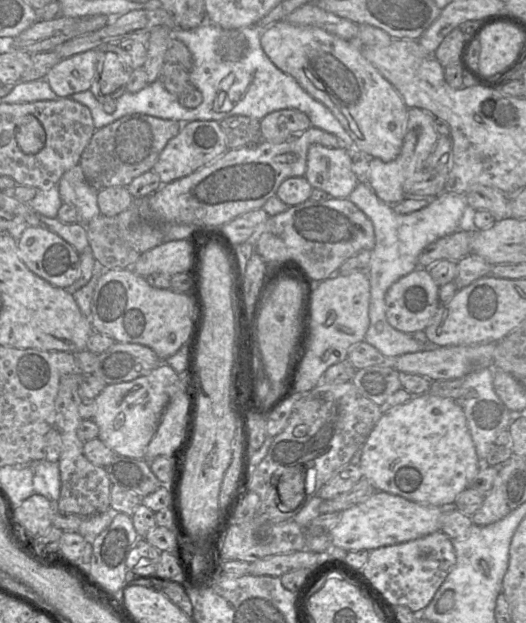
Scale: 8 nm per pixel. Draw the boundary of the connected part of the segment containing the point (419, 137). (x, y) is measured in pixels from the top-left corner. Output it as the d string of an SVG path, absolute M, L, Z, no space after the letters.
M408 108L406 134L398 157L391 162L384 162L375 157L369 158L367 184L381 201L389 205L395 205L406 198L403 191L404 182L422 167L439 138L439 134L434 128L432 116L435 115L423 109Z

